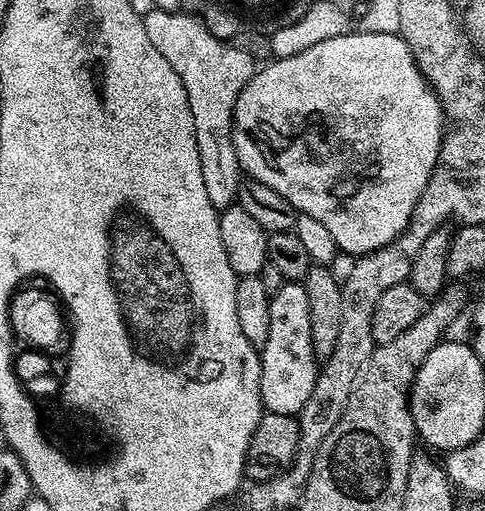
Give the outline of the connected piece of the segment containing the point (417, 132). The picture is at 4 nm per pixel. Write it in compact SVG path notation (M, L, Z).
M365 28L359 32L322 40L321 43L306 48L300 55L288 56L285 59L277 58L262 65L264 67L261 70L259 67L253 73L246 88L238 92L238 100L234 104L232 113L234 152L238 152L241 171L247 177L266 184L266 188L274 188L278 196L286 196L286 200L290 200L290 204L297 212L322 223L330 231L330 236L334 236L337 251L353 256L369 254L390 244L408 227L410 216L430 180L432 169L436 166L440 155L440 141L444 139L446 129L446 119L440 101L436 99L436 93L422 76L410 48L404 43L399 33L383 34L370 32Z

